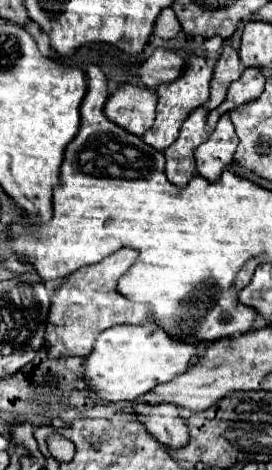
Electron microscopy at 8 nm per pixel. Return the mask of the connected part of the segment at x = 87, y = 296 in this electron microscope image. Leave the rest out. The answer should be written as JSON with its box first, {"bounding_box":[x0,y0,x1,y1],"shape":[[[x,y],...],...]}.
{"bounding_box":[46,248,148,358],"shape":[[[120,248],[112,256],[82,266],[74,274],[66,276],[62,286],[54,292],[50,300],[50,314],[46,324],[46,348],[48,358],[64,358],[64,356],[86,356],[92,350],[94,338],[112,328],[116,324],[142,324],[148,318],[138,318],[138,304],[126,300],[116,292],[118,278],[132,266],[138,254],[132,248]]]}

